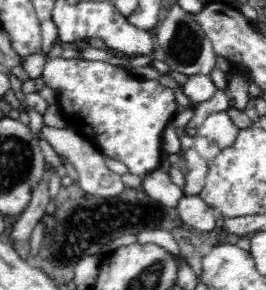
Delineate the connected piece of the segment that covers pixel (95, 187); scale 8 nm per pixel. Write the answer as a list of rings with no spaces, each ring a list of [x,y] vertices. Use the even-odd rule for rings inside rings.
[[[44,126],[42,128],[42,138],[62,156],[66,158],[68,162],[74,164],[76,172],[78,172],[78,186],[86,192],[86,194],[92,194],[92,196],[100,196],[100,198],[112,198],[112,196],[118,196],[120,192],[126,190],[126,186],[122,184],[120,176],[114,174],[104,158],[102,158],[102,152],[100,148],[96,148],[96,144],[92,144],[88,140],[88,136],[80,136],[80,132],[76,132],[74,128],[52,128],[52,126]]]

